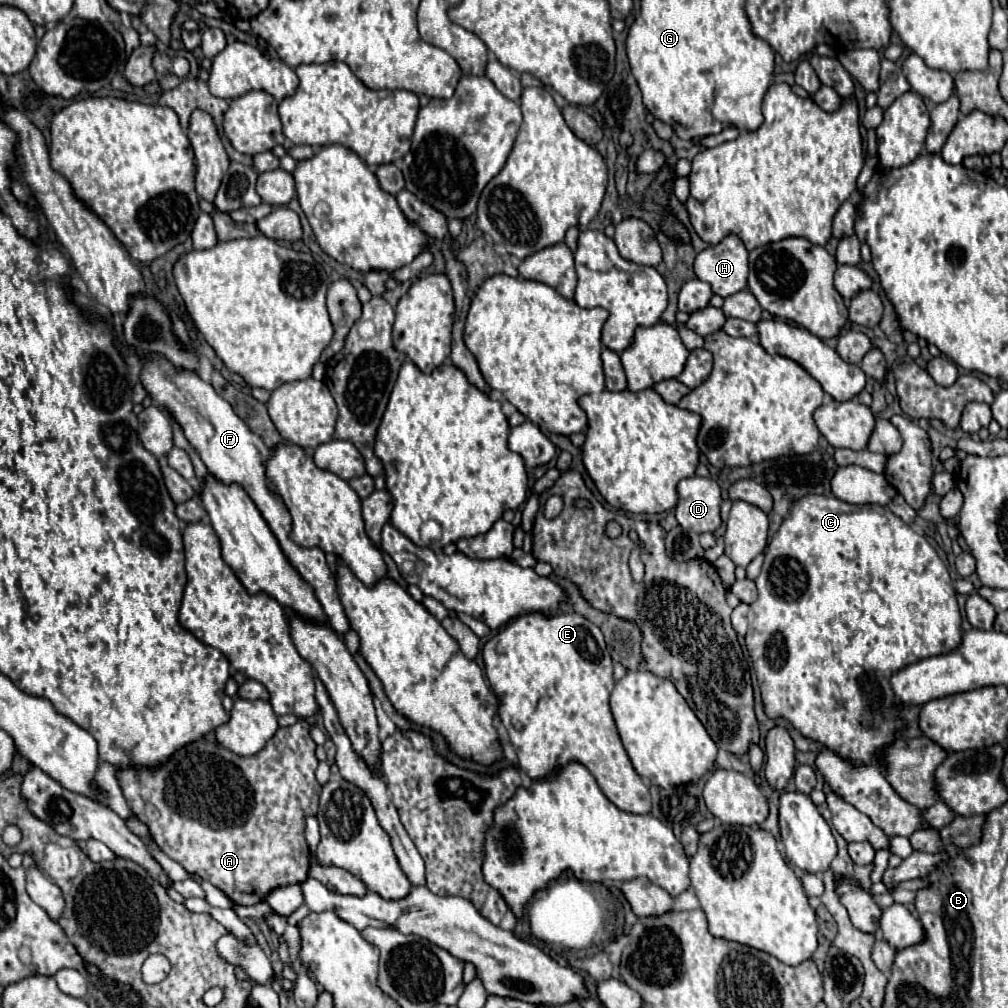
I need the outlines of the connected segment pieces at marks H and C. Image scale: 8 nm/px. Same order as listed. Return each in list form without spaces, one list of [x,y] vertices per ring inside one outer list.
[[[736,234],[726,236],[720,244],[708,246],[696,256],[694,272],[712,286],[712,292],[726,298],[746,288],[748,250]]]
[[[808,494],[794,502],[788,518],[782,522],[778,532],[772,536],[766,552],[764,552],[764,566],[760,576],[756,578],[758,586],[758,598],[750,604],[748,614],[748,634],[746,634],[746,648],[752,656],[752,664],[756,670],[758,686],[762,692],[766,714],[772,718],[786,718],[794,724],[806,738],[818,740],[836,754],[840,754],[846,760],[852,762],[872,762],[874,754],[888,742],[894,740],[896,730],[904,726],[904,722],[898,718],[898,708],[894,706],[894,698],[888,696],[888,678],[898,672],[900,668],[914,664],[928,656],[946,654],[960,644],[960,610],[956,604],[956,592],[952,586],[952,578],[948,574],[948,568],[936,554],[936,550],[928,544],[928,540],[920,534],[916,534],[908,524],[904,524],[896,514],[892,514],[886,506],[854,506],[848,502],[842,502],[834,496],[816,496]]]

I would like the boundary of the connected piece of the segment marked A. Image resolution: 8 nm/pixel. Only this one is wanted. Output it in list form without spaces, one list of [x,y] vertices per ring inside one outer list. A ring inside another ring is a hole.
[[[298,720],[294,726],[288,728],[280,728],[276,732],[276,736],[264,746],[264,750],[260,750],[256,756],[236,756],[234,752],[222,748],[214,738],[202,738],[198,742],[192,742],[184,748],[180,748],[172,760],[168,760],[162,768],[158,770],[146,770],[146,768],[126,768],[126,770],[118,770],[118,782],[124,790],[124,798],[128,802],[128,806],[134,810],[134,814],[148,824],[154,842],[160,846],[160,850],[170,856],[172,860],[176,860],[182,868],[186,868],[192,874],[198,874],[200,878],[212,882],[216,888],[220,888],[232,902],[236,904],[244,904],[244,906],[252,906],[258,904],[262,900],[266,900],[266,896],[280,886],[288,886],[288,884],[302,884],[308,878],[308,870],[310,870],[310,850],[308,844],[304,840],[304,830],[306,830],[306,822],[304,818],[308,814],[316,814],[318,812],[318,796],[320,796],[320,784],[314,776],[314,770],[318,766],[318,758],[314,754],[316,744],[312,742],[310,734],[308,734],[308,722],[306,720]]]

